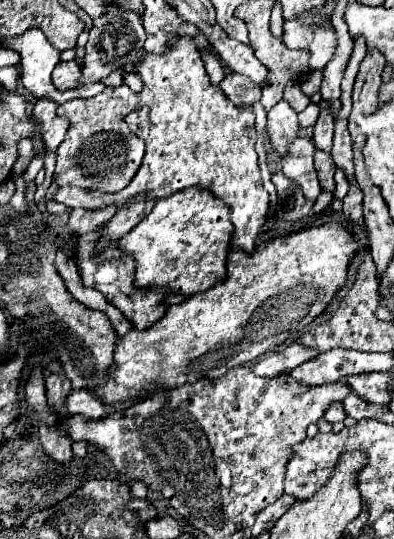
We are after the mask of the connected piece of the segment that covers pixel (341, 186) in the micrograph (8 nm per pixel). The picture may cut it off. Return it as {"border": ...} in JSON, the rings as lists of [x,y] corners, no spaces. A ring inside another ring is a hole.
{"border":[[[336,168],[336,174],[334,174],[334,180],[336,180],[336,198],[344,198],[346,196],[346,192],[348,192],[348,188],[350,188],[350,184],[346,182],[346,176],[342,174],[344,170],[340,170],[340,168]]]}

